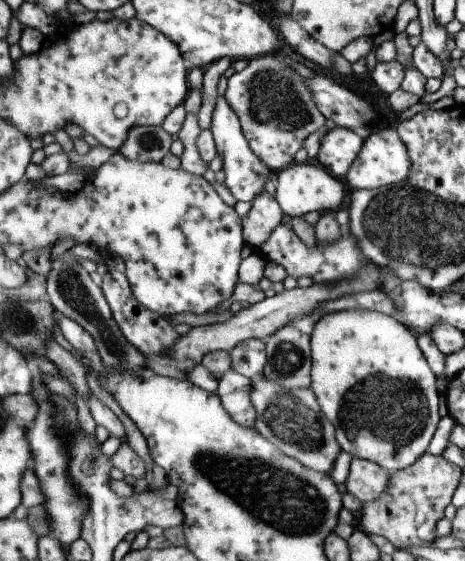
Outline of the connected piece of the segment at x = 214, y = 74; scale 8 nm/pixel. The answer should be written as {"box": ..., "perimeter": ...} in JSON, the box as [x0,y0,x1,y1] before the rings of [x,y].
{"box":[198,58,232,130],"perimeter":[[[221,58],[214,65],[210,65],[204,73],[202,106],[198,112],[201,130],[209,130],[212,127],[213,114],[219,97],[219,80],[227,70],[231,70],[232,63],[231,58]]]}

